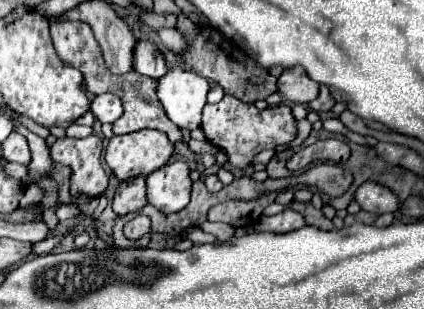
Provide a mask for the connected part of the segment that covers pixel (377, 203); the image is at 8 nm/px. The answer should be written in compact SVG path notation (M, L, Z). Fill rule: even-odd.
M363 182L355 192L355 202L363 210L375 214L395 212L399 208L399 198L387 190L387 186L381 186L377 182Z

